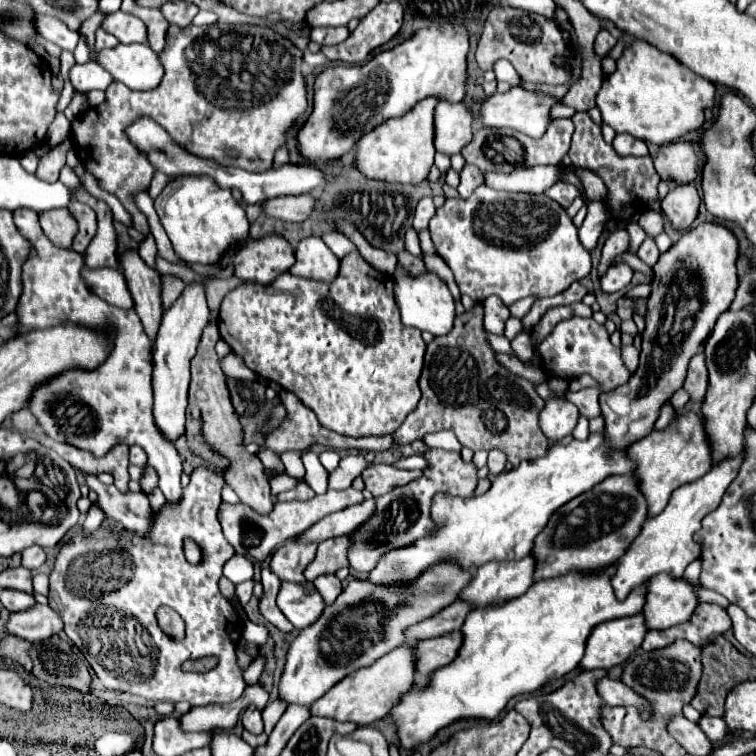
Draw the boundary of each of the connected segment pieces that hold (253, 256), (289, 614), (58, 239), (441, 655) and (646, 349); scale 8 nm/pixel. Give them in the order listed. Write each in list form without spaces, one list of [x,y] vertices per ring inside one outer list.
[[[279,233],[249,239],[249,243],[233,257],[233,267],[237,277],[267,285],[293,267],[293,247]]]
[[[309,581],[301,585],[283,583],[277,595],[277,605],[281,613],[293,623],[295,629],[305,629],[313,625],[325,609],[321,595],[313,587],[303,587],[303,585],[311,585],[311,583]]]
[[[57,208],[39,213],[39,223],[43,233],[57,247],[71,247],[73,237],[77,235],[77,219],[67,208]]]
[[[451,631],[447,635],[425,639],[413,645],[415,649],[415,675],[419,679],[425,679],[431,671],[451,663],[461,647],[461,633]]]
[[[701,223],[697,229],[685,233],[667,253],[663,253],[653,267],[655,279],[651,283],[651,295],[647,305],[647,327],[643,331],[643,351],[641,361],[629,383],[609,391],[601,393],[601,415],[605,419],[605,441],[613,449],[629,449],[637,439],[649,435],[653,431],[653,425],[659,417],[661,407],[671,399],[671,395],[683,387],[689,359],[703,351],[705,339],[713,331],[719,315],[727,311],[729,303],[735,297],[737,289],[737,239],[729,229],[717,223]]]

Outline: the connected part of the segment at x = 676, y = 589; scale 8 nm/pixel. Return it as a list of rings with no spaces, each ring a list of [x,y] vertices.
[[[667,573],[653,575],[647,583],[647,595],[645,595],[645,605],[643,605],[643,615],[645,615],[645,625],[647,629],[669,629],[673,625],[685,623],[693,609],[697,607],[697,595],[693,587],[681,577],[681,579],[671,579]]]

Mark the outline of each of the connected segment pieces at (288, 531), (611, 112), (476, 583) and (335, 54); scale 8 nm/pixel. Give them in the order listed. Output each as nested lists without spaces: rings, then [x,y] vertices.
[[[353,487],[343,489],[343,491],[331,491],[329,489],[325,495],[317,495],[309,501],[275,503],[273,511],[269,515],[257,515],[257,511],[253,511],[245,503],[235,503],[235,505],[221,503],[221,507],[217,511],[217,517],[219,517],[219,523],[223,527],[225,539],[235,547],[235,551],[239,555],[247,555],[247,557],[255,557],[257,561],[263,561],[275,547],[279,547],[287,539],[297,537],[299,533],[307,531],[311,525],[315,525],[325,515],[341,511],[341,509],[351,507],[351,505],[357,505],[361,501],[363,501],[363,493],[355,491]]]
[[[635,41],[617,59],[617,71],[605,77],[597,93],[597,107],[603,123],[617,133],[631,133],[653,145],[673,143],[689,131],[703,127],[703,109],[715,105],[715,87],[709,79],[693,75],[689,67],[677,63],[673,55],[659,51],[651,43]]]
[[[531,555],[521,561],[485,563],[477,569],[471,583],[461,591],[459,601],[479,609],[515,599],[533,585],[533,569],[535,561]]]
[[[399,1],[379,3],[361,21],[359,27],[347,37],[347,41],[331,47],[321,47],[321,53],[331,63],[361,65],[367,55],[387,43],[403,23],[403,7]]]

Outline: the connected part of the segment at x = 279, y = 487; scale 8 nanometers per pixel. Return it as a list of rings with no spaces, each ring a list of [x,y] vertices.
[[[287,473],[277,475],[277,477],[273,477],[273,479],[269,481],[269,485],[271,485],[271,493],[273,493],[273,495],[277,495],[277,493],[281,493],[281,491],[289,491],[289,489],[293,489],[297,483],[301,483],[301,479],[289,477]]]

